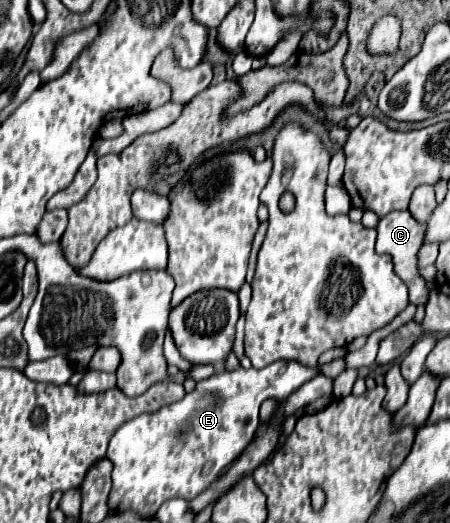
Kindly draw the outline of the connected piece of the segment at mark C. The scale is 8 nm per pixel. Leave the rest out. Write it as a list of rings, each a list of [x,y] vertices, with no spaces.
[[[392,211],[388,213],[384,219],[380,219],[378,227],[378,239],[376,239],[376,251],[380,255],[390,255],[392,263],[396,267],[396,275],[400,275],[400,279],[404,283],[408,283],[410,287],[410,303],[418,305],[426,305],[428,303],[428,289],[424,279],[418,275],[418,249],[424,243],[424,235],[426,235],[426,223],[418,223],[408,211]]]

